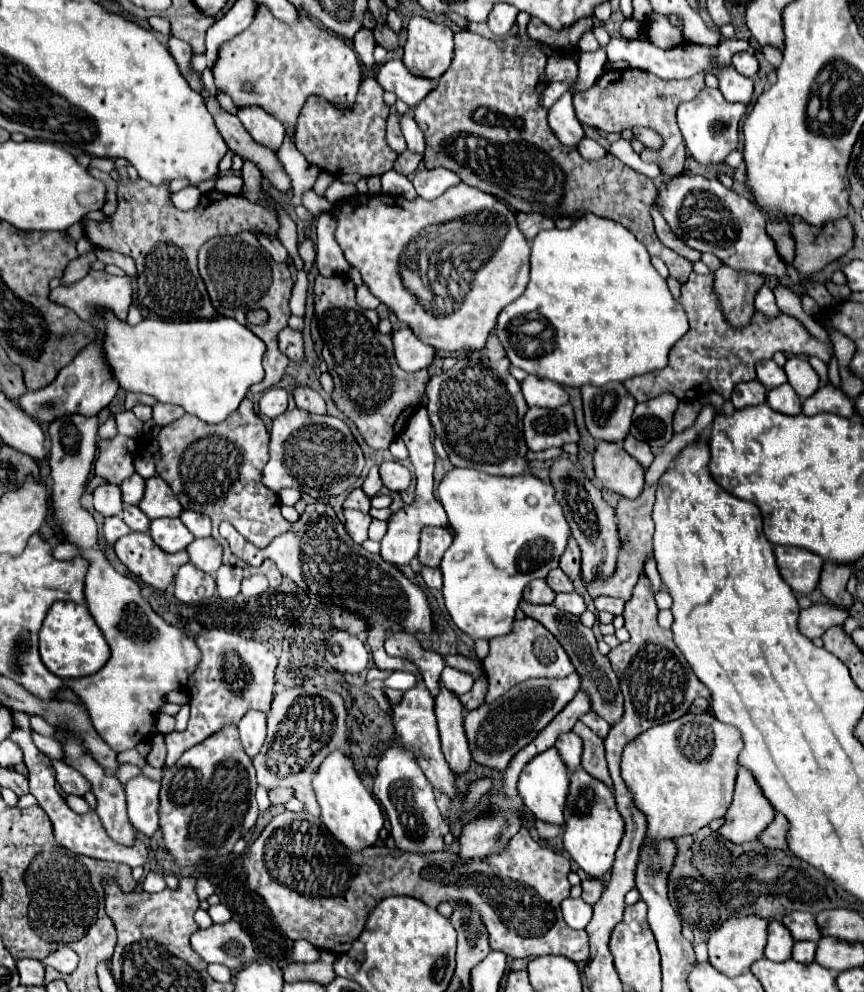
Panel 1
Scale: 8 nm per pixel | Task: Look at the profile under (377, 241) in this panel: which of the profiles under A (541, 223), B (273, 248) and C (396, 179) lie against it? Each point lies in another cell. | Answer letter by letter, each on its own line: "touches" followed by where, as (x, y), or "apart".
A: touches (520, 229)
B: apart
C: touches (399, 196)

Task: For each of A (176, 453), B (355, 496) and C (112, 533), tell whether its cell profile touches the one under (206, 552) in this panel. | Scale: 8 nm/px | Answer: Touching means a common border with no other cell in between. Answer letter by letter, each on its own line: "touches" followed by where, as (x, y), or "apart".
A: touches (216, 539)
B: apart
C: apart

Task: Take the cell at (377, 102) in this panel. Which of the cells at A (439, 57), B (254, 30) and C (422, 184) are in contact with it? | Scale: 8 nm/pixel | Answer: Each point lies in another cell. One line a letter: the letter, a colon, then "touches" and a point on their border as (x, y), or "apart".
A: apart
B: touches (330, 102)
C: apart

